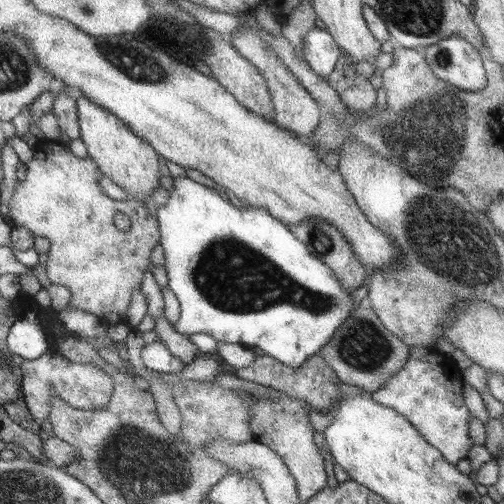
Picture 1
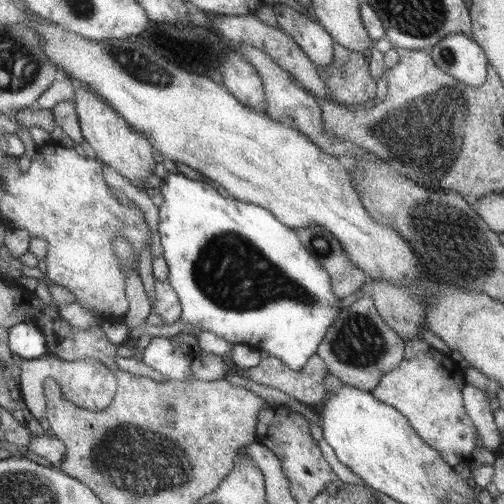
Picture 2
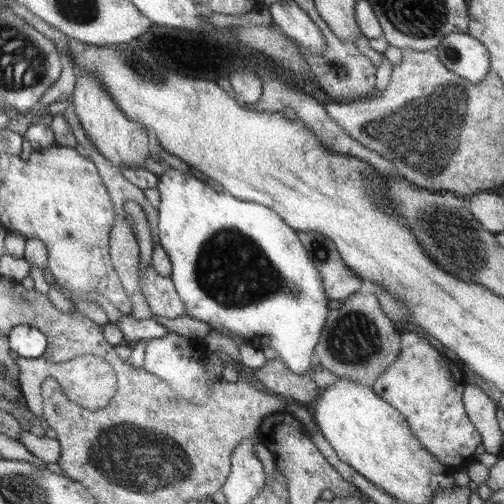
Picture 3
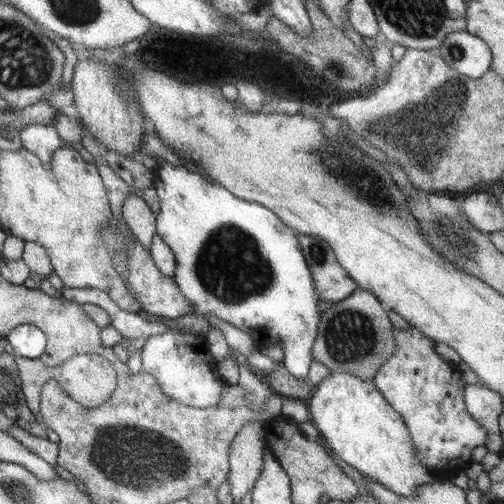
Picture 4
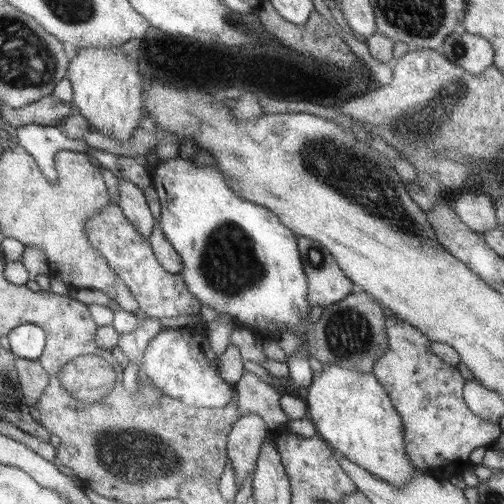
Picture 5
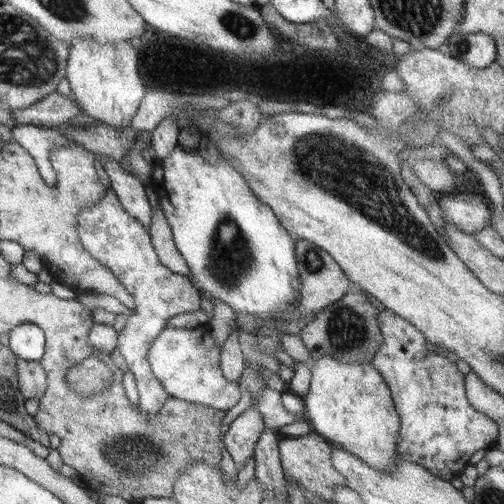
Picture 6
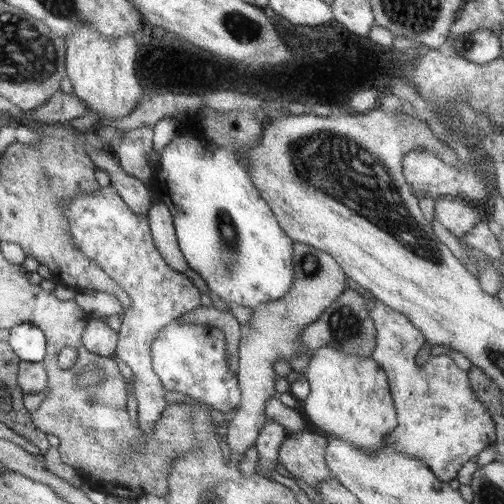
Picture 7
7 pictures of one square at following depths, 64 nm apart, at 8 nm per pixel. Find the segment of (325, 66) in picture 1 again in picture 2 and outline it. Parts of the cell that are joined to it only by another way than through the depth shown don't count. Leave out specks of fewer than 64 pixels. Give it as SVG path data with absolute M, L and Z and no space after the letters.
M275 4L273 14L275 22L279 24L279 30L283 30L315 66L325 66L331 62L333 38L321 24L317 24L309 16L295 12L285 4Z

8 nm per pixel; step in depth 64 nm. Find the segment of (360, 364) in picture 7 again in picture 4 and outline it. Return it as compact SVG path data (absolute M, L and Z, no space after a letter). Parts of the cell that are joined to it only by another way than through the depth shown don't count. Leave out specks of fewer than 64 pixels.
M329 370L329 376L323 378L317 386L311 386L309 392L311 392L311 396L305 400L309 416L311 416L309 422L317 428L325 446L337 458L341 458L347 466L353 466L355 470L359 470L359 474L365 474L367 478L387 486L391 492L395 492L399 496L409 496L415 492L415 486L433 480L431 470L427 466L423 466L413 452L409 430L407 430L401 414L397 410L393 410L393 406L375 388L371 378L365 380L365 378L353 376L343 370Z

